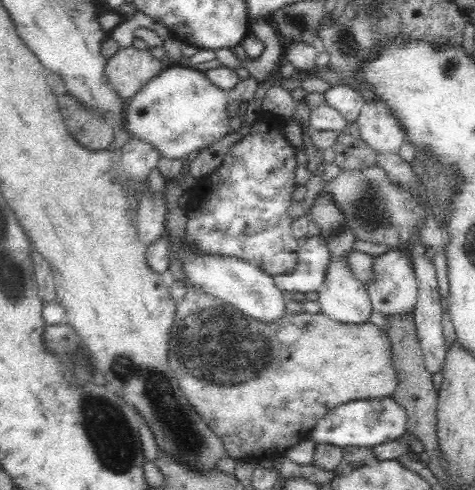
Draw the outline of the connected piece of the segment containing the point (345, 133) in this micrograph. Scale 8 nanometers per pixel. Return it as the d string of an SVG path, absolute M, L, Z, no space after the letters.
M357 121L349 122L340 132L332 147L336 153L335 164L340 169L363 169L377 165L377 153L362 140Z

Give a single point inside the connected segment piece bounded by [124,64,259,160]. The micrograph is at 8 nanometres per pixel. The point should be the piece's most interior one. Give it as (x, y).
(179, 112)

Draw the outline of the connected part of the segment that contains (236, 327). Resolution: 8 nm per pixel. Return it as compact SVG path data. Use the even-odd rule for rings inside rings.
M197 288L195 292L188 290L186 297L177 302L169 352L170 366L183 394L209 428L221 438L225 454L237 461L276 459L284 455L286 449L308 439L318 419L336 406L353 400L392 397L397 385L389 335L368 320L362 324L344 324L321 312L305 312L286 313L277 321L266 323L246 316L234 306ZM284 324L296 324L300 328L300 336L292 344L284 344L278 339L278 330ZM198 378L226 384L228 388L200 384Z

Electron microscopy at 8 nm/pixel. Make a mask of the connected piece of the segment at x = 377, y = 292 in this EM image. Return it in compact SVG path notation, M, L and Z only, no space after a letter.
M388 250L373 260L373 279L364 284L370 297L372 310L382 312L387 318L413 314L418 297L418 279L414 274L413 263L399 250Z

